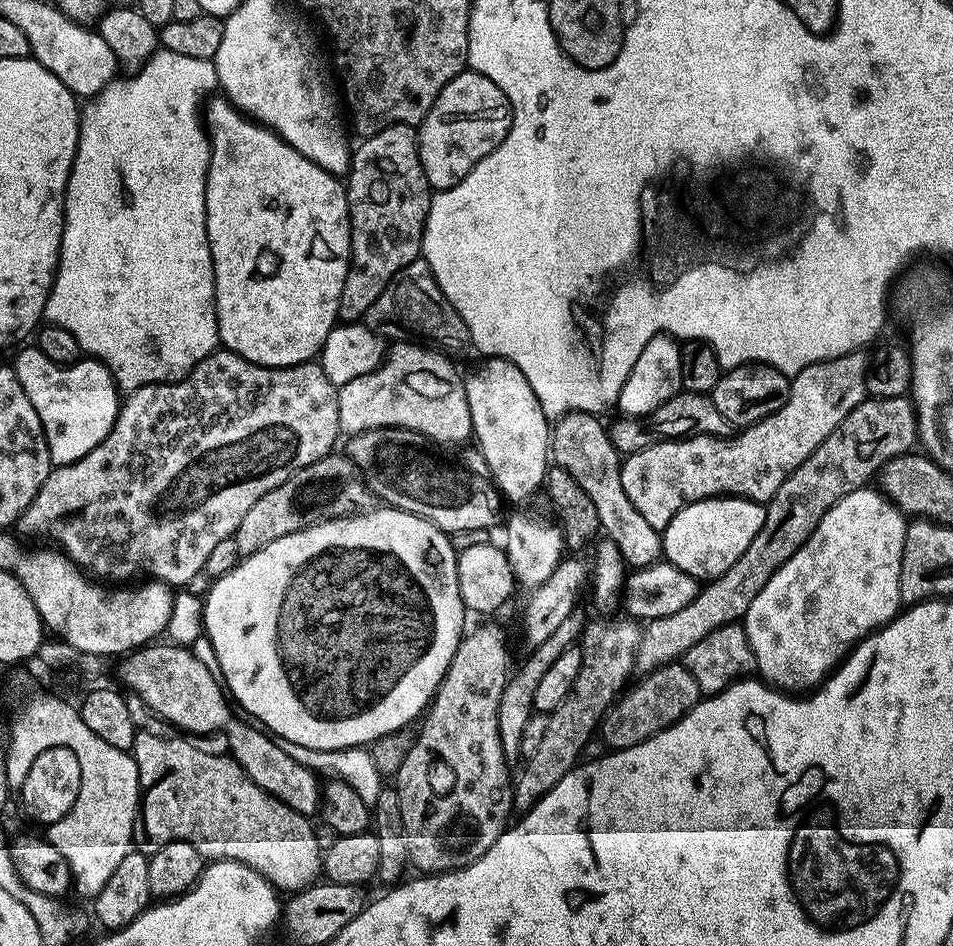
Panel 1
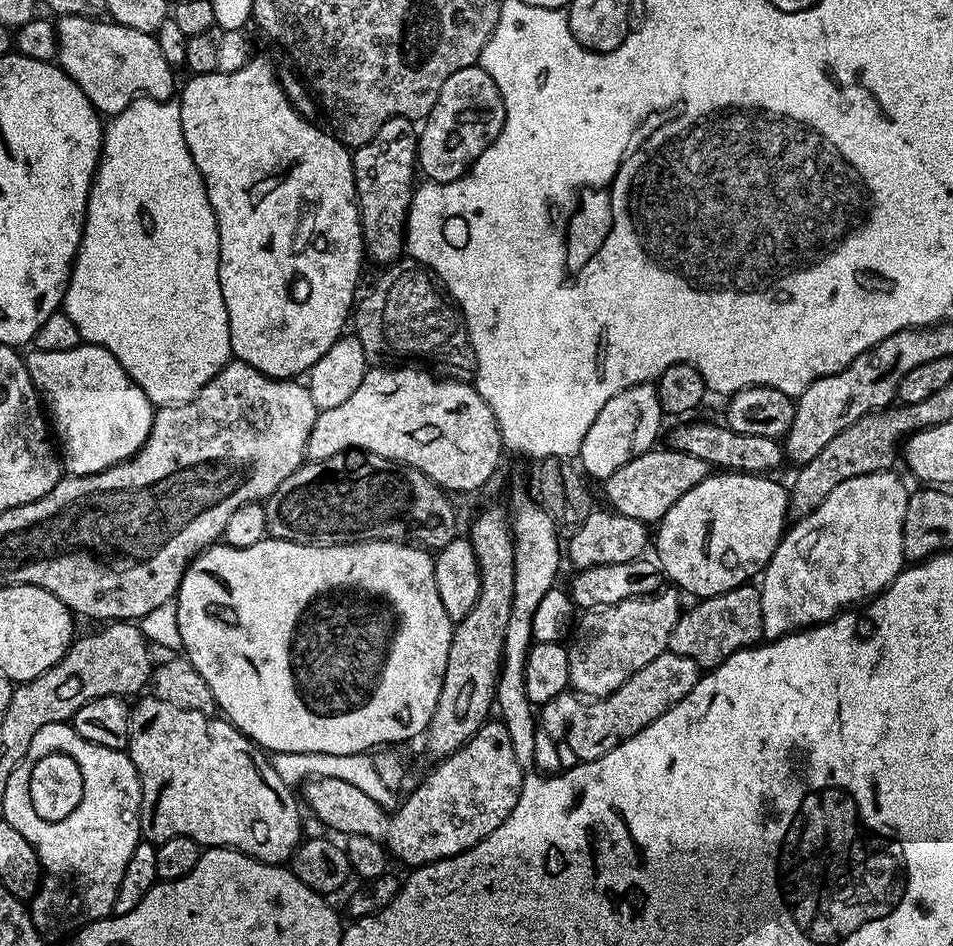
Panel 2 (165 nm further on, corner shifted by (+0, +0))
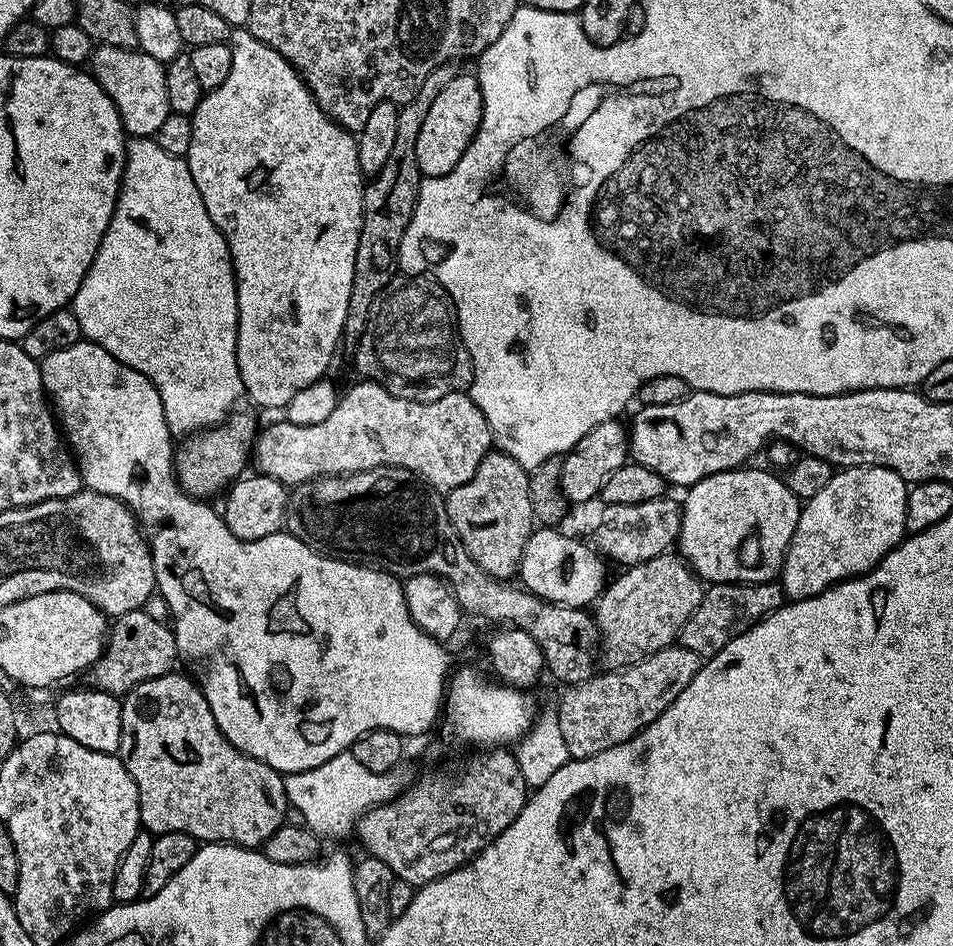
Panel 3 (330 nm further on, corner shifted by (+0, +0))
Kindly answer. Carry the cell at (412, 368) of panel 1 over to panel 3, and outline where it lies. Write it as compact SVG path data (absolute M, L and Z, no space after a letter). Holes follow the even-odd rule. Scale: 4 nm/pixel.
M359 383L337 399L334 411L326 417L326 422L298 426L284 418L281 424L272 424L265 432L263 429L252 445L250 460L254 468L256 464L255 471L285 486L295 486L316 480L319 476L346 476L350 472L365 472L371 468L405 468L441 494L452 492L474 478L474 470L478 470L494 441L482 410L472 401L471 395L455 392L423 404L391 396L381 384Z

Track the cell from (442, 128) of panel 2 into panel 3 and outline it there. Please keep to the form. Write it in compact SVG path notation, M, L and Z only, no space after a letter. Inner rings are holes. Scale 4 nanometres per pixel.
M458 74L442 89L442 94L434 98L434 106L430 106L430 114L426 114L426 122L422 122L422 134L418 134L416 153L421 177L445 176L458 166L458 158L466 154L466 146L470 146L482 122L483 109L482 90L475 75Z

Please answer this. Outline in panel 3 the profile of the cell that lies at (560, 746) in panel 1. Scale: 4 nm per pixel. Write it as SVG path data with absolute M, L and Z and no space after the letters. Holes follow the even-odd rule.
M676 554L650 558L621 572L624 573L605 587L594 605L598 660L608 670L629 668L650 658L650 654L658 654L658 650L673 647L682 626L686 626L686 618L698 610L698 602L704 597L705 585L700 577Z

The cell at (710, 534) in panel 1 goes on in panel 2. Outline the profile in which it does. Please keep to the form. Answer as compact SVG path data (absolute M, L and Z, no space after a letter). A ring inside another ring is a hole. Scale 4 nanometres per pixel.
M720 470L698 482L694 490L686 490L686 494L682 494L682 498L678 498L678 502L666 510L654 532L655 559L661 573L667 579L669 576L673 580L669 581L681 593L689 592L692 598L722 594L726 590L734 590L740 584L749 583L767 568L790 520L789 489L772 479L776 478L768 474L752 476L749 472Z

